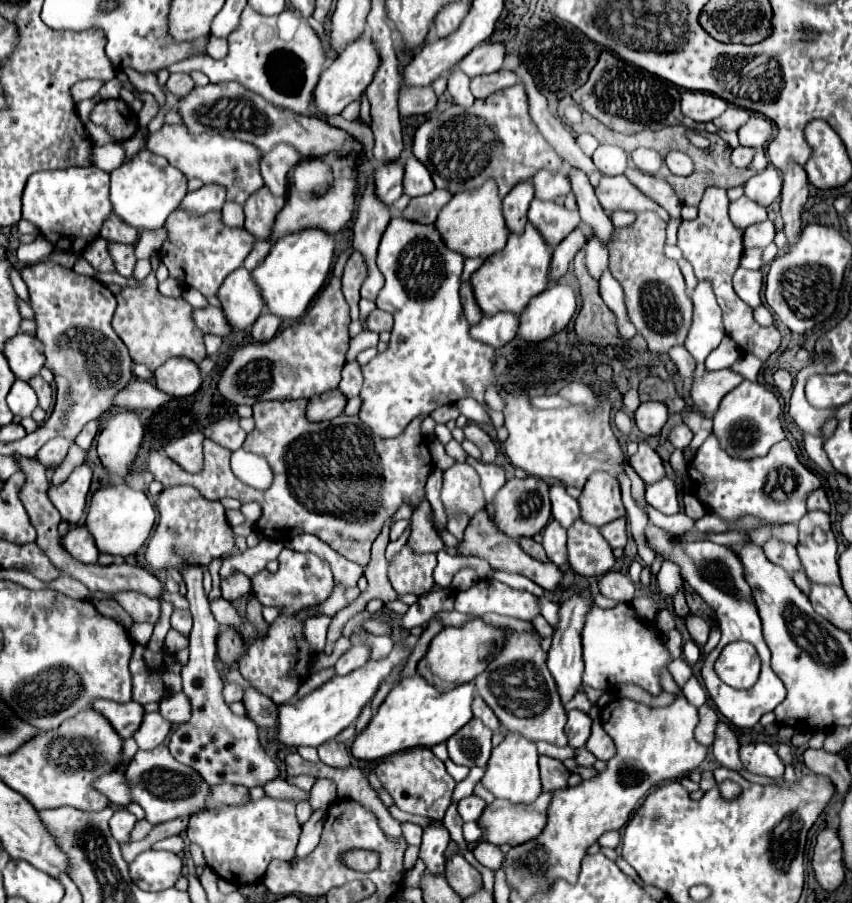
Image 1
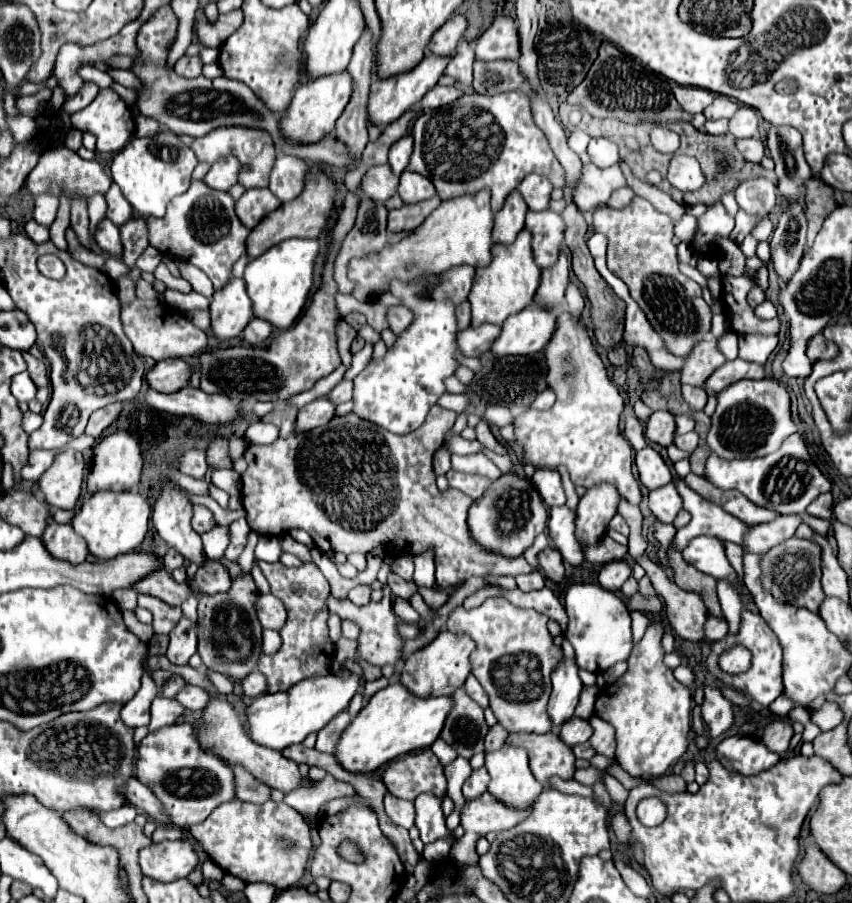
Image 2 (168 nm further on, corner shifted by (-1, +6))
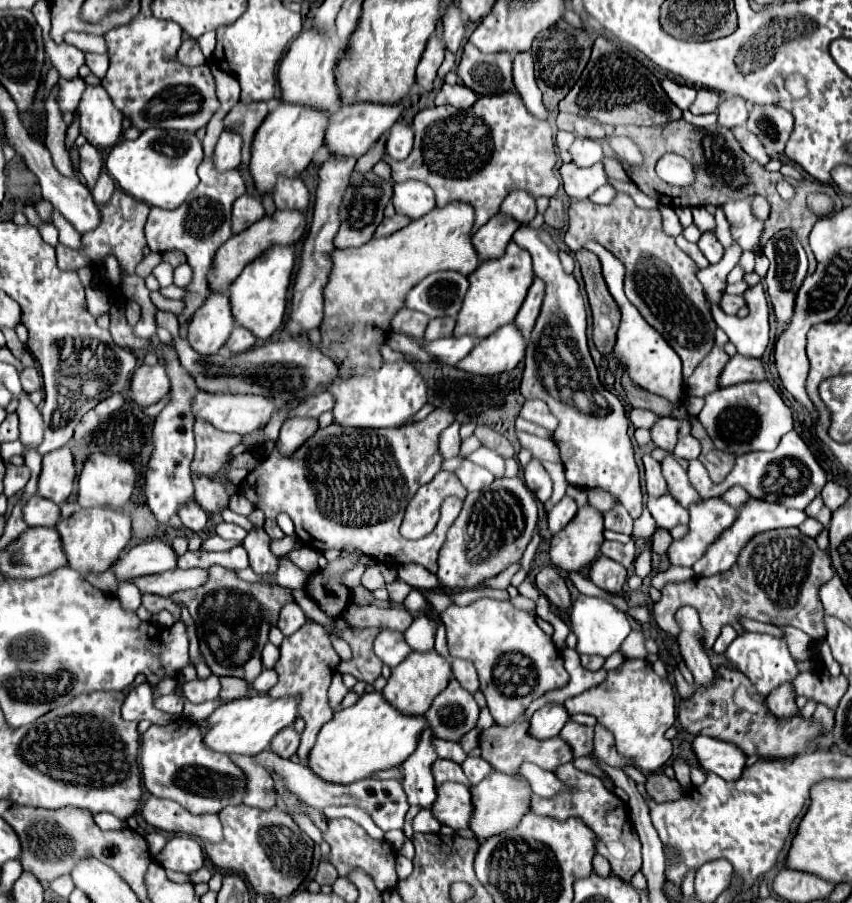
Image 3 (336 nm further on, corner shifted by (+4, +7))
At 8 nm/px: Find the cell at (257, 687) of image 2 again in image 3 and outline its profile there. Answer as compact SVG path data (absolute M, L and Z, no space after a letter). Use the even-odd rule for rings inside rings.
M263 669L263 673L251 683L251 687L253 687L257 693L267 693L275 683L277 683L277 671L273 671L273 669Z

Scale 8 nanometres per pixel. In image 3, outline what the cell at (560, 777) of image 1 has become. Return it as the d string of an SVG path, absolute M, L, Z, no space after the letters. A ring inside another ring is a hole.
M515 723L515 725L509 725L509 727L491 725L489 729L485 729L479 735L481 757L485 761L489 761L497 771L503 771L503 773L515 773L519 769L519 765L525 763L525 761L535 763L535 765L539 765L541 769L547 769L547 771L555 771L559 765L573 761L573 753L561 737L551 737L551 739L537 741L537 739L527 735L527 727L529 727L527 723Z

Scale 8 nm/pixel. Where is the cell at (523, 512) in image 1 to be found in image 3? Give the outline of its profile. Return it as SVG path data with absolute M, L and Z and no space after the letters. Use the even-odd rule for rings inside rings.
M505 477L505 479L495 479L489 487L477 493L469 493L459 517L447 531L447 539L441 547L439 553L439 571L437 579L439 585L455 591L455 589L477 589L483 585L487 579L499 575L503 569L507 569L511 563L519 561L527 543L531 541L531 535L537 527L537 499L533 493L527 489L525 481L519 477Z

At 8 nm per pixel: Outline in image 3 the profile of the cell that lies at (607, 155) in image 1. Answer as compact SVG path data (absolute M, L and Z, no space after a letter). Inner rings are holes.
M577 137L569 147L569 153L577 167L591 167L603 159L601 145L595 139L587 139L587 137Z

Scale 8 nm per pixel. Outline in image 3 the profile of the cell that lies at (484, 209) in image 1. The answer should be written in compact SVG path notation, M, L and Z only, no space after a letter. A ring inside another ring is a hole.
M453 203L443 209L435 207L425 217L411 221L407 227L389 237L371 239L361 247L333 249L333 273L329 273L329 285L325 285L325 321L319 327L321 343L313 347L323 351L333 363L337 363L339 375L343 375L349 369L351 377L359 377L365 375L369 369L377 369L377 365L383 365L379 349L387 341L391 319L397 315L397 311L405 307L407 293L419 281L423 281L427 275L435 271L457 271L461 275L469 275L477 269L479 257L469 237L473 219L475 213L471 205Z

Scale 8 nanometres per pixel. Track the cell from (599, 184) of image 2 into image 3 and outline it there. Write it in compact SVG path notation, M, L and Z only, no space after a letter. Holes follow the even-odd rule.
M563 163L559 167L559 175L563 179L567 195L573 199L587 199L593 191L597 191L601 185L607 183L607 175L601 163L585 169L577 167L575 163Z

